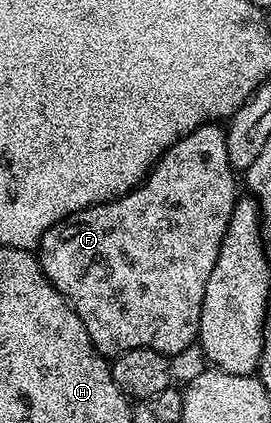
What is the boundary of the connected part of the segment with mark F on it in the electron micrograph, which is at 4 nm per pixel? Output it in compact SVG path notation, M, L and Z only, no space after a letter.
M219 123L193 129L158 159L146 179L132 191L109 203L81 209L43 234L37 248L41 269L81 317L100 355L114 357L129 349L153 349L176 357L196 346L205 285L209 285L213 265L217 265L217 253L237 198L237 175L229 165L226 136Z

